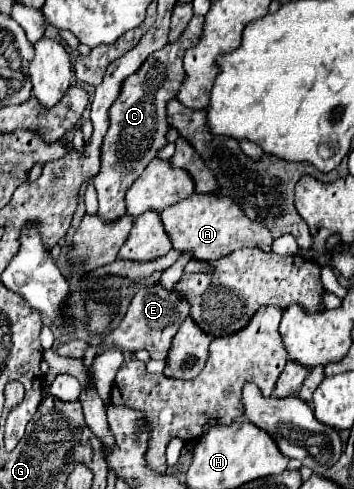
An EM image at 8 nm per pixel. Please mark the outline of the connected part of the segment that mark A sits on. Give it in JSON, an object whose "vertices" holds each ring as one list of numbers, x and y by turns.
{"vertices":[[192,193,190,197,180,201,180,205,172,205,172,209,164,209,164,213,160,213,160,219,164,231,172,241,172,249,180,253,192,253,192,259,200,259,200,261,218,261,224,255,230,255,232,251,254,247,256,243,272,245,274,241,272,233,264,225,250,221,244,215,244,211,224,195]]}

